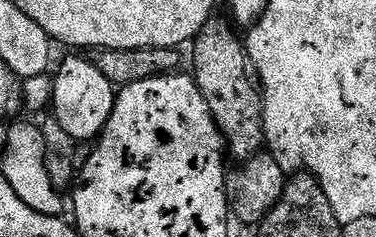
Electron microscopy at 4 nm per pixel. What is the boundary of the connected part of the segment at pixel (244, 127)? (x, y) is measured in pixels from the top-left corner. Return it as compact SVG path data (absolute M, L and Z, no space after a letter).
M221 16L211 18L209 24L194 39L192 77L202 89L204 100L208 100L208 108L229 153L231 150L238 160L245 160L259 153L266 141L262 107L264 93L258 71L250 63L245 41L241 37L238 39L239 31L229 21L227 22Z

